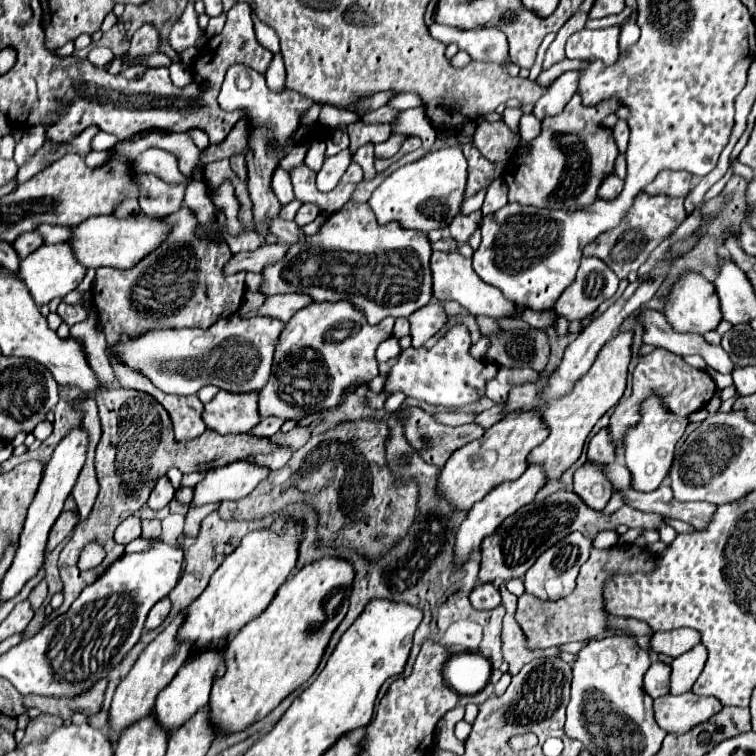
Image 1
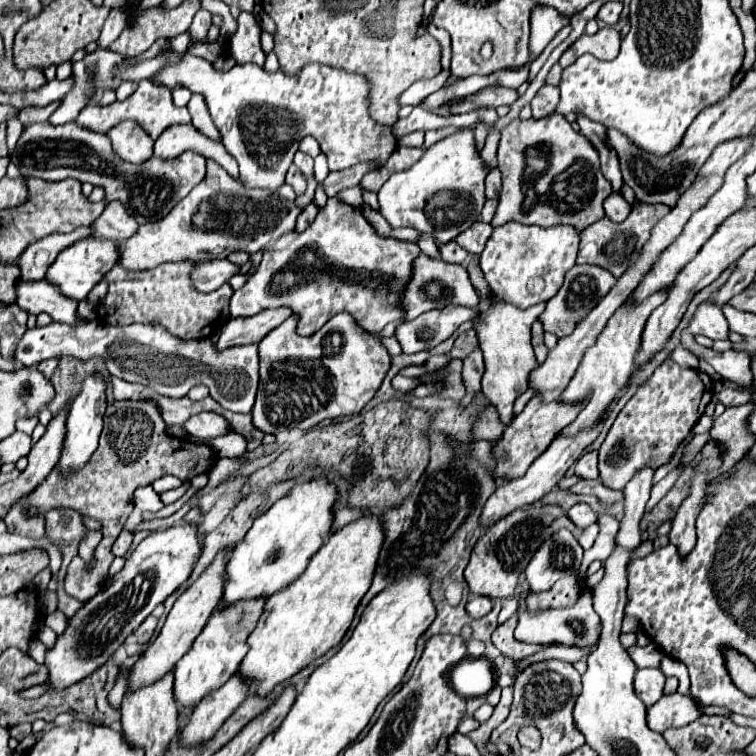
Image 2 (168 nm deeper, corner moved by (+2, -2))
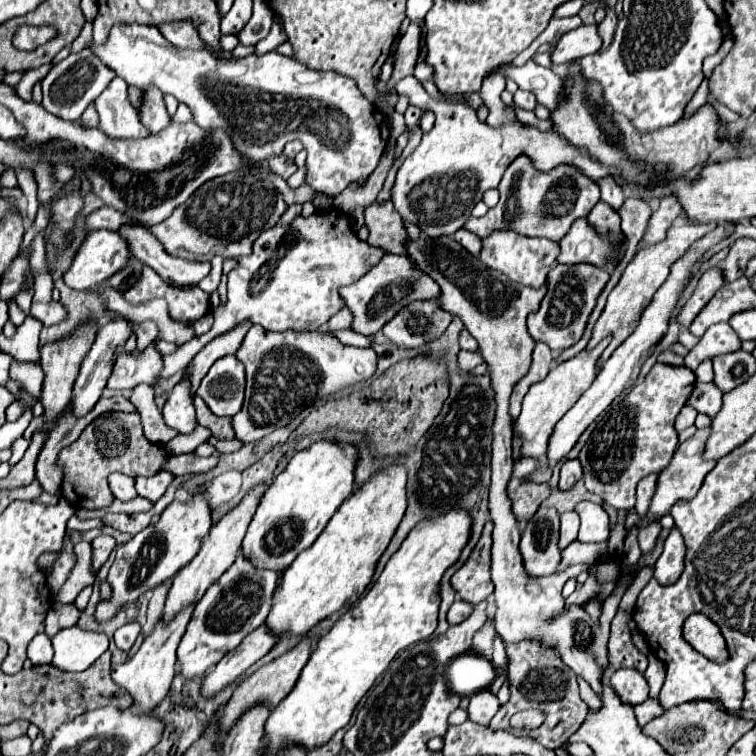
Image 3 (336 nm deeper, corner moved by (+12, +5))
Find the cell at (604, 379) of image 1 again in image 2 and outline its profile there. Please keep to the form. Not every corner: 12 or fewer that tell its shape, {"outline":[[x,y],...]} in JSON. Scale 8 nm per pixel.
{"outline":[[662,289],[622,307],[560,395],[586,403],[558,435],[594,427],[634,371]]}

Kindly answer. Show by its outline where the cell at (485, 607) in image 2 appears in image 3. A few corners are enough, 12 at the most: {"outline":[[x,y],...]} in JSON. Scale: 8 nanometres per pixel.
{"outline":[[462,600],[450,606],[448,622],[450,626],[460,624],[468,618],[472,604]]}

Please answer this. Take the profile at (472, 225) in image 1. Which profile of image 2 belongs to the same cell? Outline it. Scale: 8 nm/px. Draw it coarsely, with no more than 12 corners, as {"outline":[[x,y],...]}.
{"outline":[[476,221],[454,241],[468,253],[480,253],[492,233],[490,223]]}

